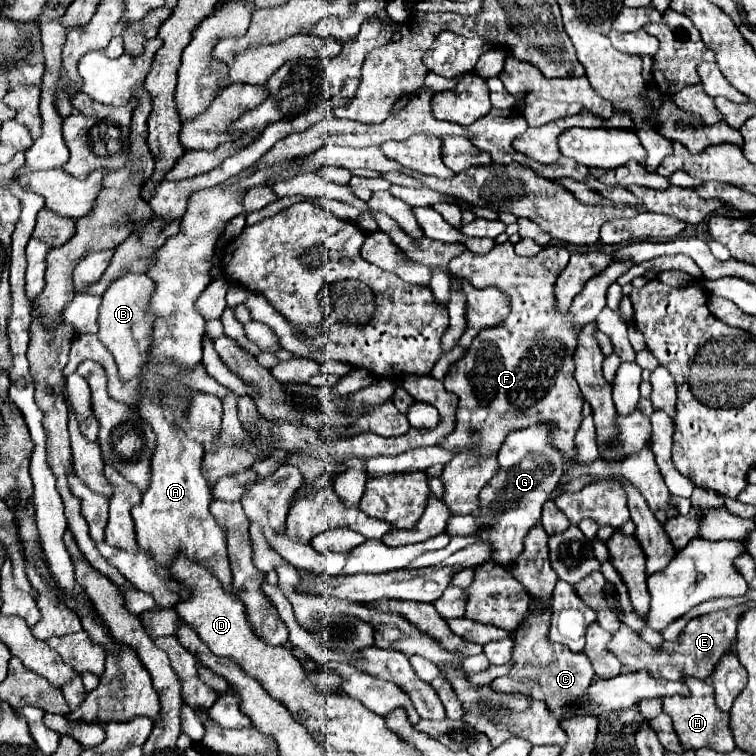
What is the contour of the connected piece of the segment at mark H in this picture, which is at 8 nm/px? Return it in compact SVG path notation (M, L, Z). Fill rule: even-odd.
M684 679L684 683L690 689L690 697L680 697L680 695L672 695L662 699L664 703L664 713L668 713L674 721L674 731L680 739L680 745L684 749L700 749L700 747L708 747L720 753L728 753L732 751L734 739L732 739L732 731L730 731L730 715L720 711L716 707L714 701L714 687L708 681L700 681L700 679Z

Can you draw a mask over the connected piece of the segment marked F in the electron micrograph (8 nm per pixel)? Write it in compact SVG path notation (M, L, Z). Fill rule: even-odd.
M506 241L502 245L494 245L494 249L486 255L464 251L462 255L454 257L448 263L452 277L462 277L464 281L472 283L476 289L498 287L498 289L506 291L512 297L512 311L496 327L482 331L472 341L466 357L460 363L454 363L454 371L444 377L446 389L456 393L460 397L460 403L458 403L456 427L446 439L440 441L440 447L448 449L452 453L474 449L472 431L476 431L476 433L480 433L478 451L482 457L488 457L488 455L496 455L500 451L508 433L530 427L530 425L548 423L548 425L552 425L548 441L552 443L552 447L556 447L562 453L564 463L574 463L578 459L574 437L582 423L582 405L584 405L584 397L580 395L578 383L574 379L574 351L578 347L578 339L572 331L572 315L558 313L554 309L556 307L554 283L556 283L560 271L566 267L566 263L552 263L552 253L554 253L552 249L554 247L542 249L538 255L522 259L510 249L510 241ZM512 401L532 401L532 405L526 409L518 409L516 405L512 405Z

